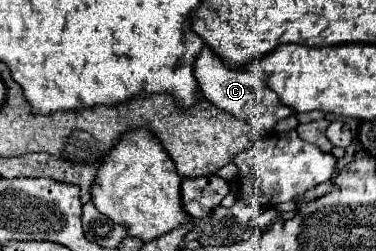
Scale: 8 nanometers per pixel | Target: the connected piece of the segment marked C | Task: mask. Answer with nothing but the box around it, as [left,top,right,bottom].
[194,46,294,136]

